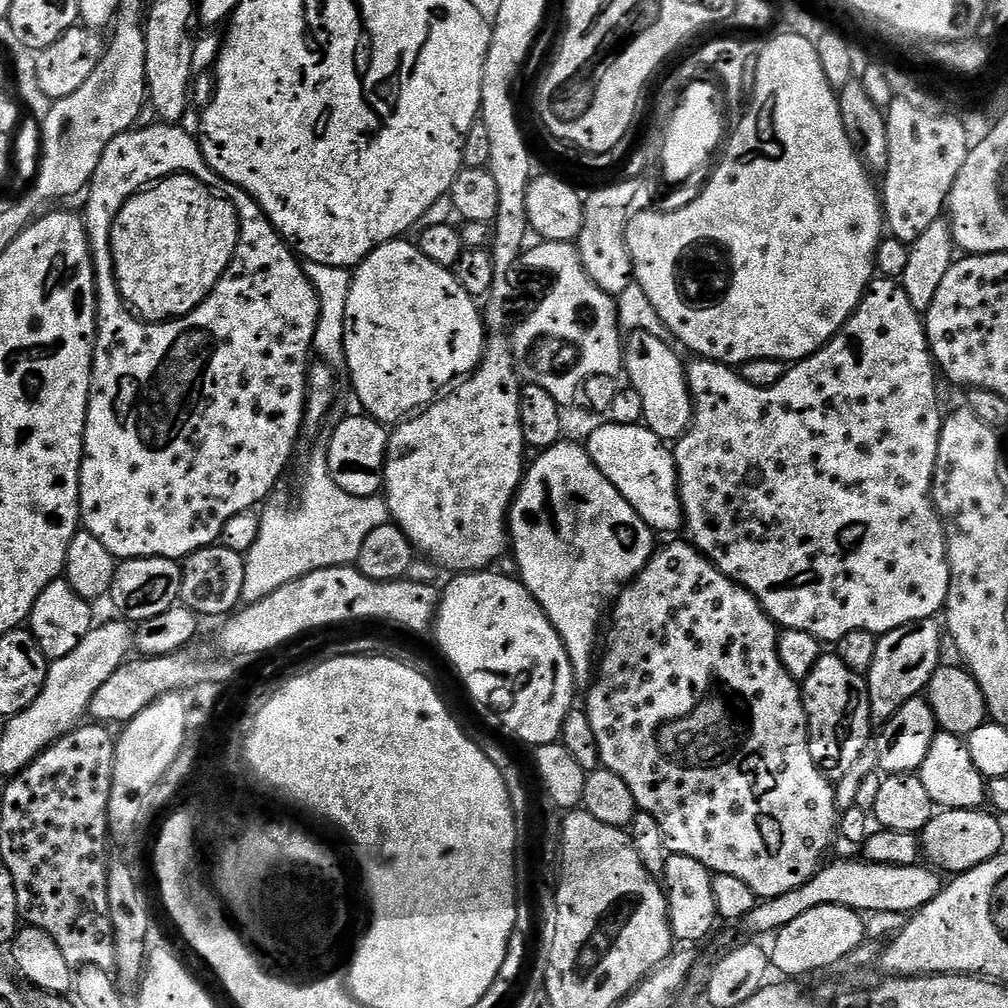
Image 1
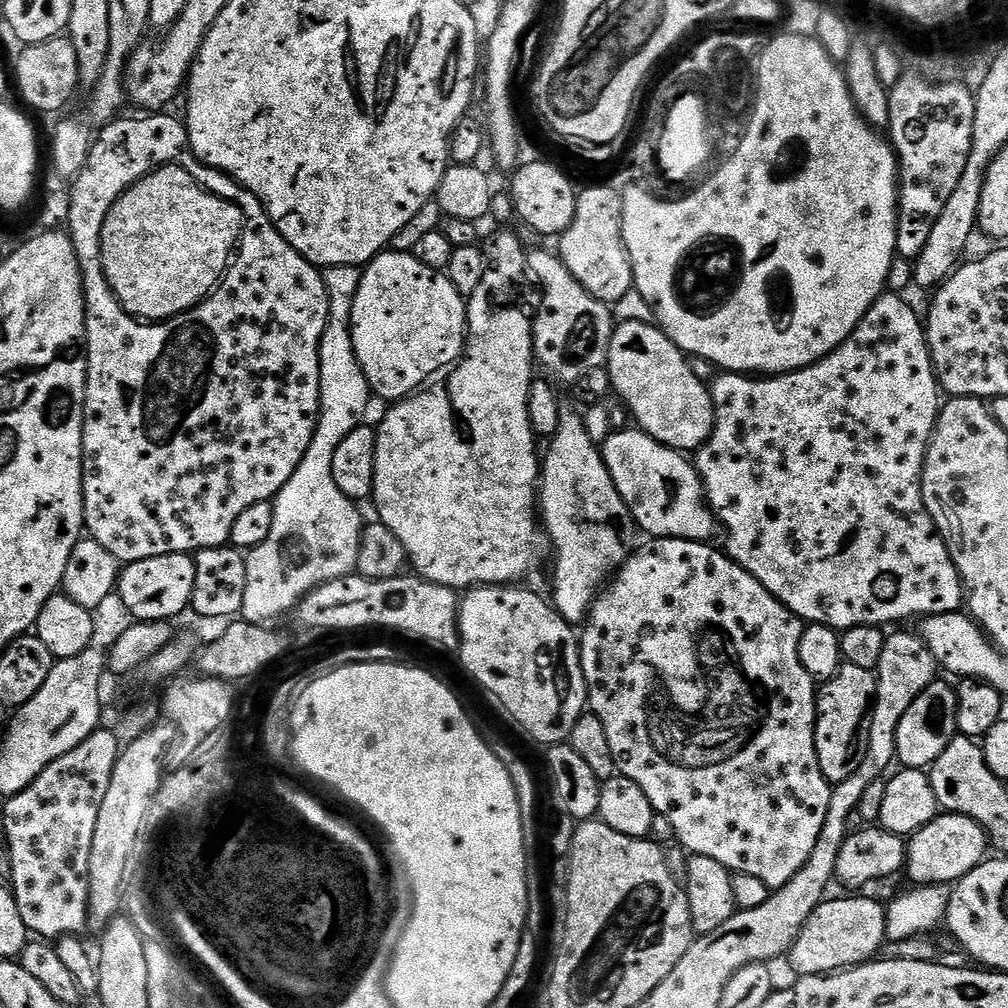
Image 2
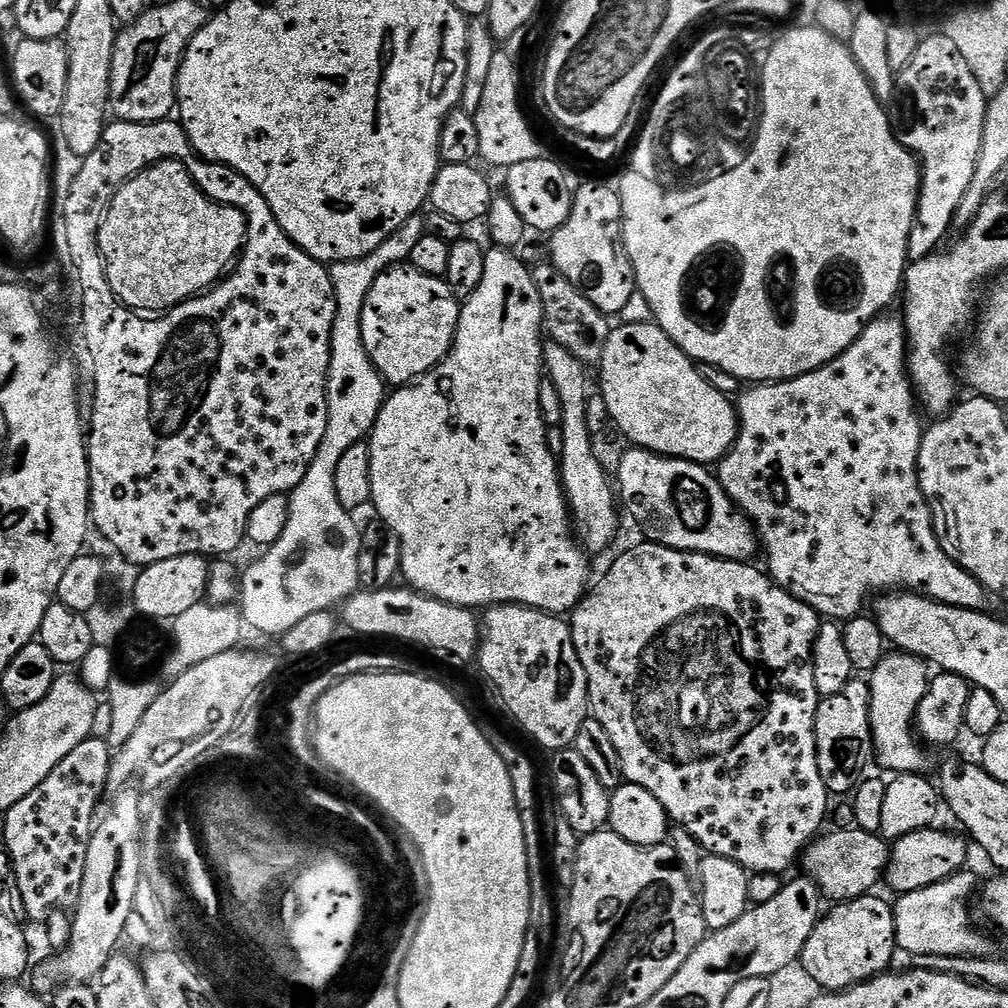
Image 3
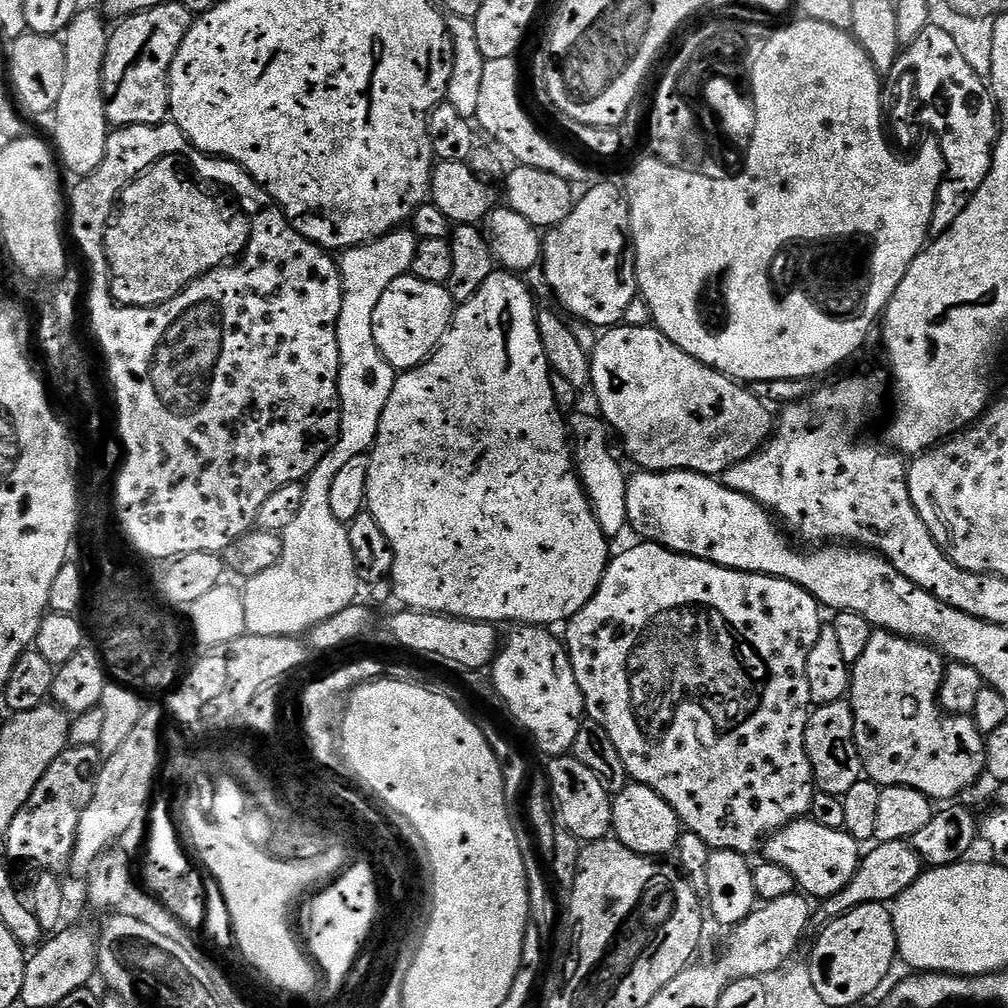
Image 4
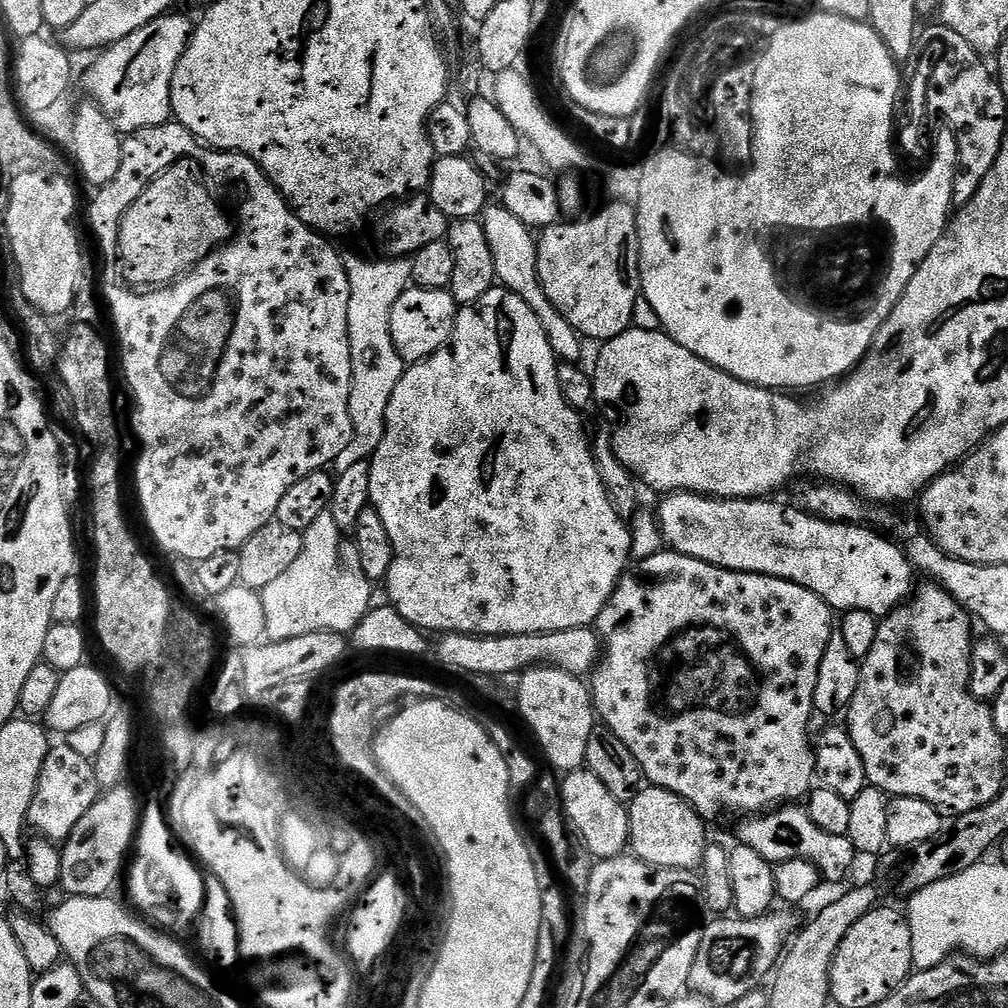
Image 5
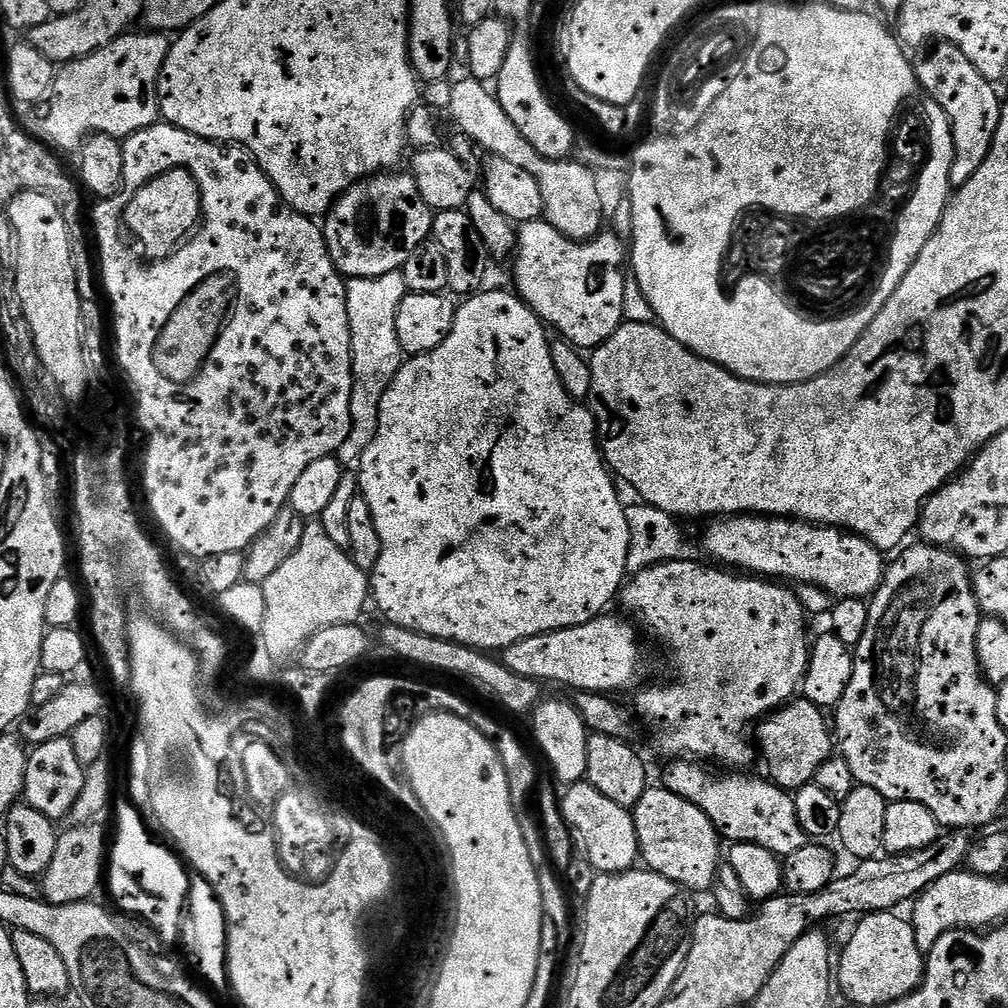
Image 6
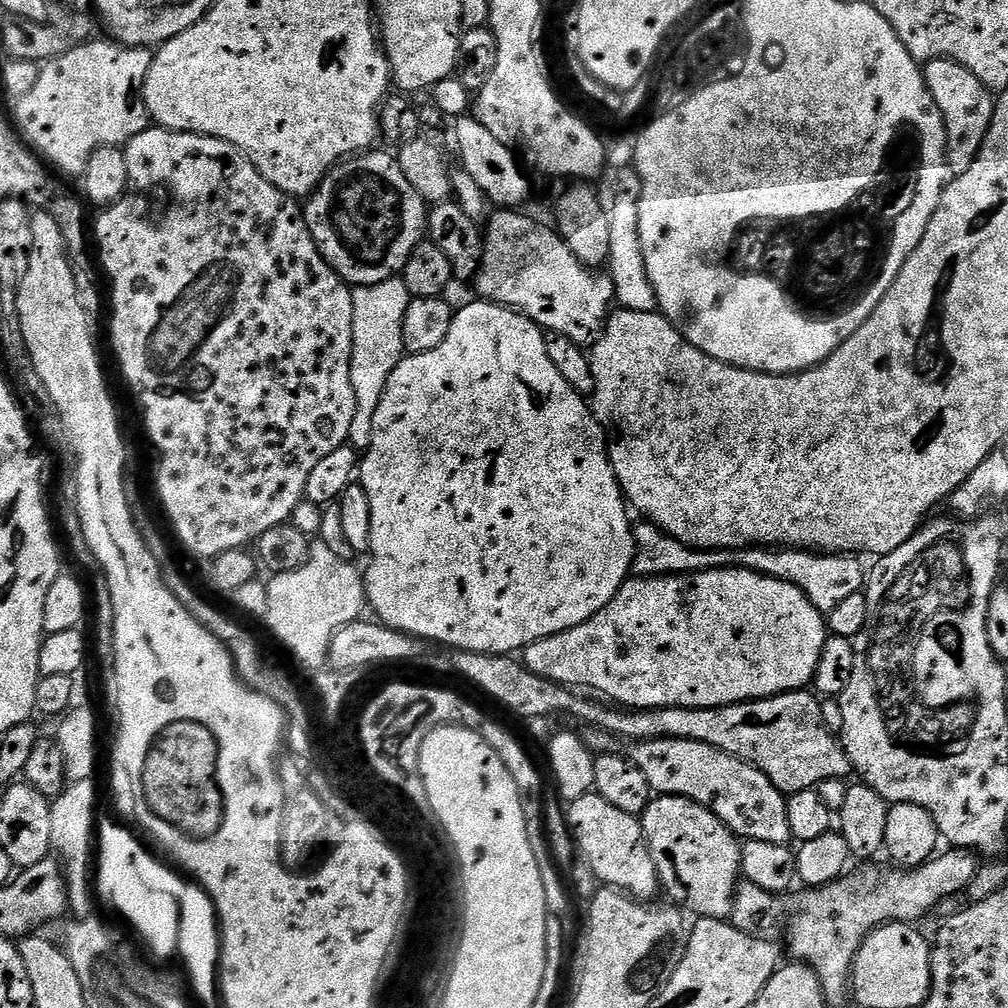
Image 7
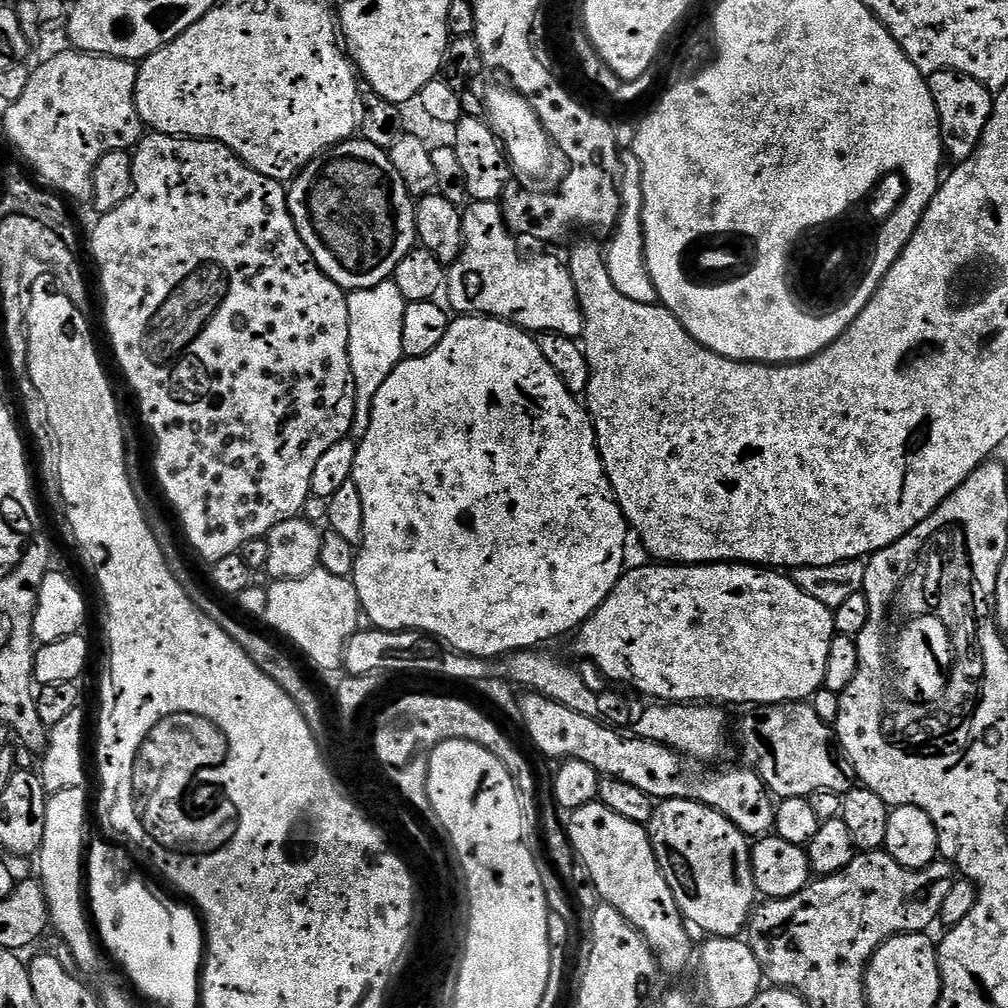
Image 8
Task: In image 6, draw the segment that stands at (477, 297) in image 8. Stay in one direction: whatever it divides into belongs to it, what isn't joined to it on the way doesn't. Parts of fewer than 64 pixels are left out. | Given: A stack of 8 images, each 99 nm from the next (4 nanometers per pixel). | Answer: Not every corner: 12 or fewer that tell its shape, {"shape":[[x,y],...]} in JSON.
{"shape":[[519,225],[515,291],[599,348],[625,323],[626,244]]}

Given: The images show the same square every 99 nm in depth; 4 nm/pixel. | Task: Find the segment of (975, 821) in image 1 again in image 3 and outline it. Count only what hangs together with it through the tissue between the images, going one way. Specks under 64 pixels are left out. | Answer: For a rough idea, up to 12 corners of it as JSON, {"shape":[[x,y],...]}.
{"shape":[[933,826],[891,845],[886,884],[926,890],[961,871],[970,844]]}

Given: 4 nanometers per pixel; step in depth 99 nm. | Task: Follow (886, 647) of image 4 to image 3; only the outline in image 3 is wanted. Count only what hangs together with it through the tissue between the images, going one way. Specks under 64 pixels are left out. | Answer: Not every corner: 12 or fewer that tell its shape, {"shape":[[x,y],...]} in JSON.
{"shape":[[892,650],[870,673],[875,763],[928,771],[914,731],[930,668]]}

